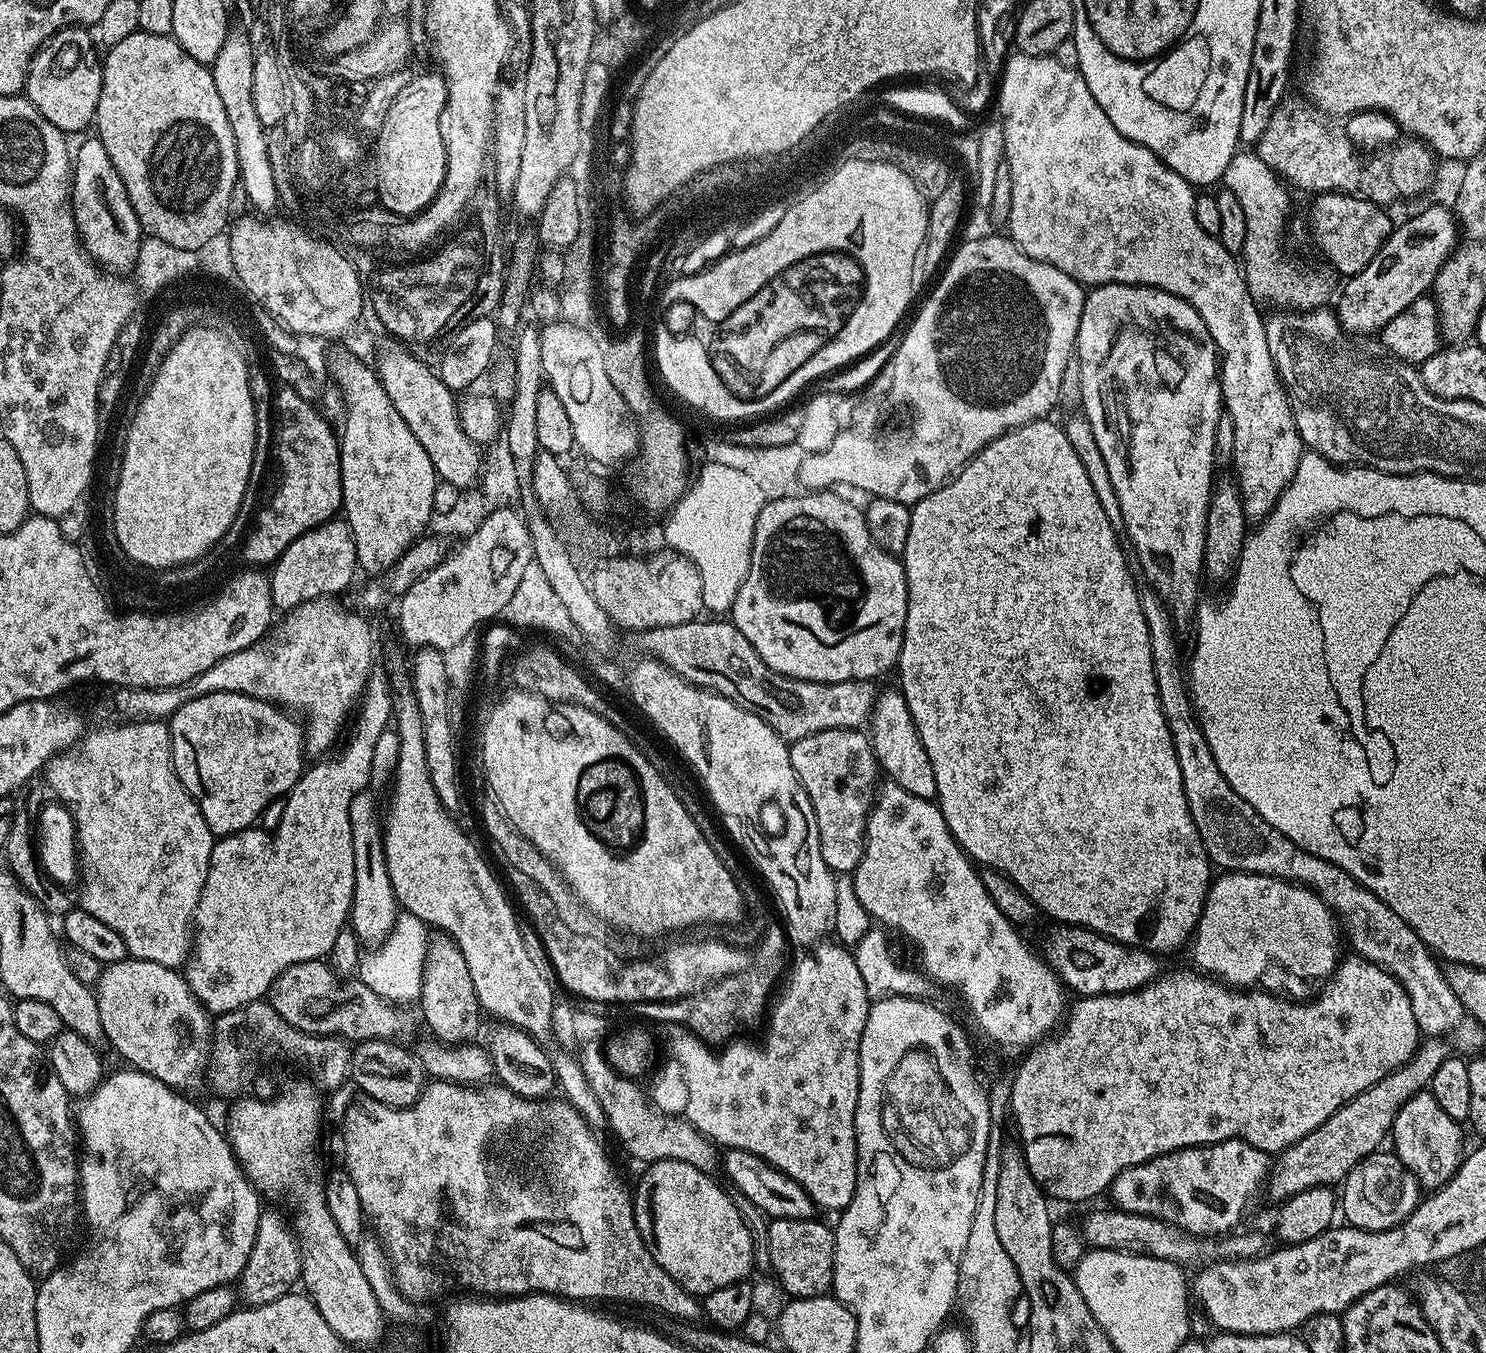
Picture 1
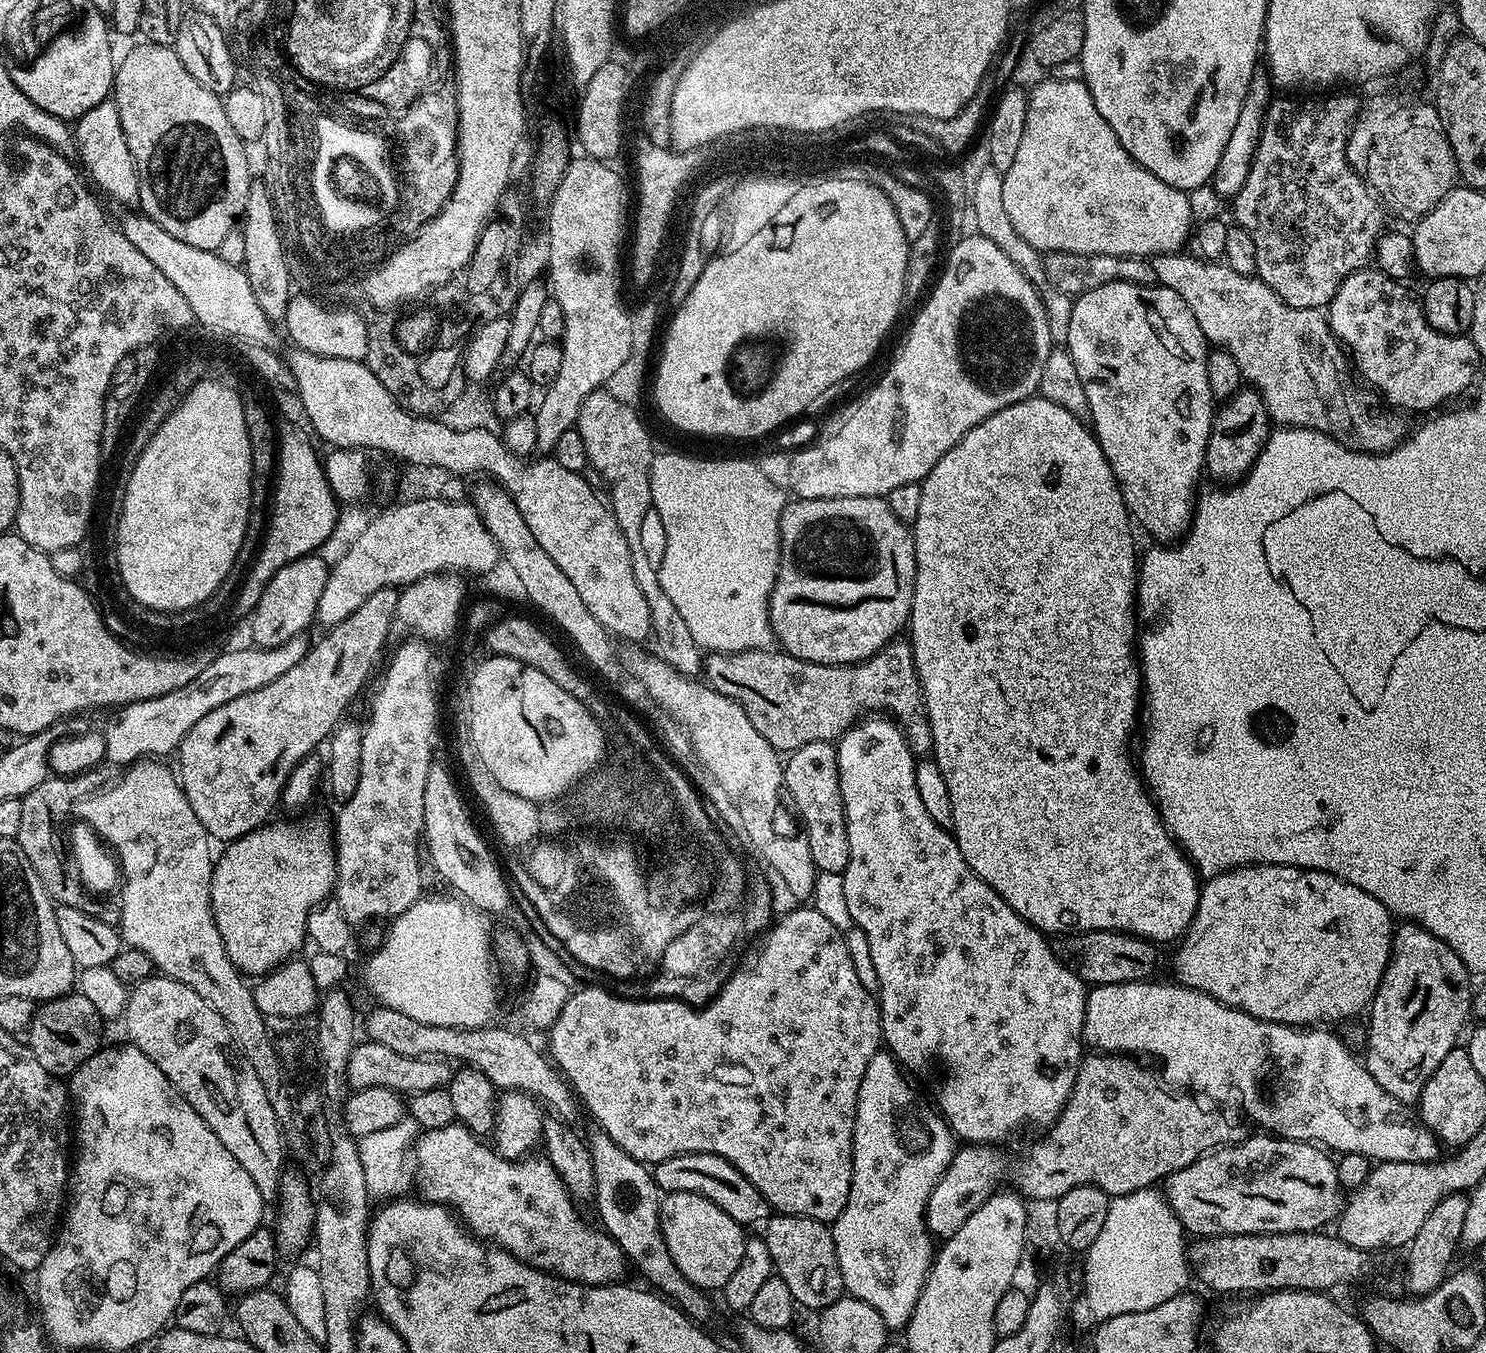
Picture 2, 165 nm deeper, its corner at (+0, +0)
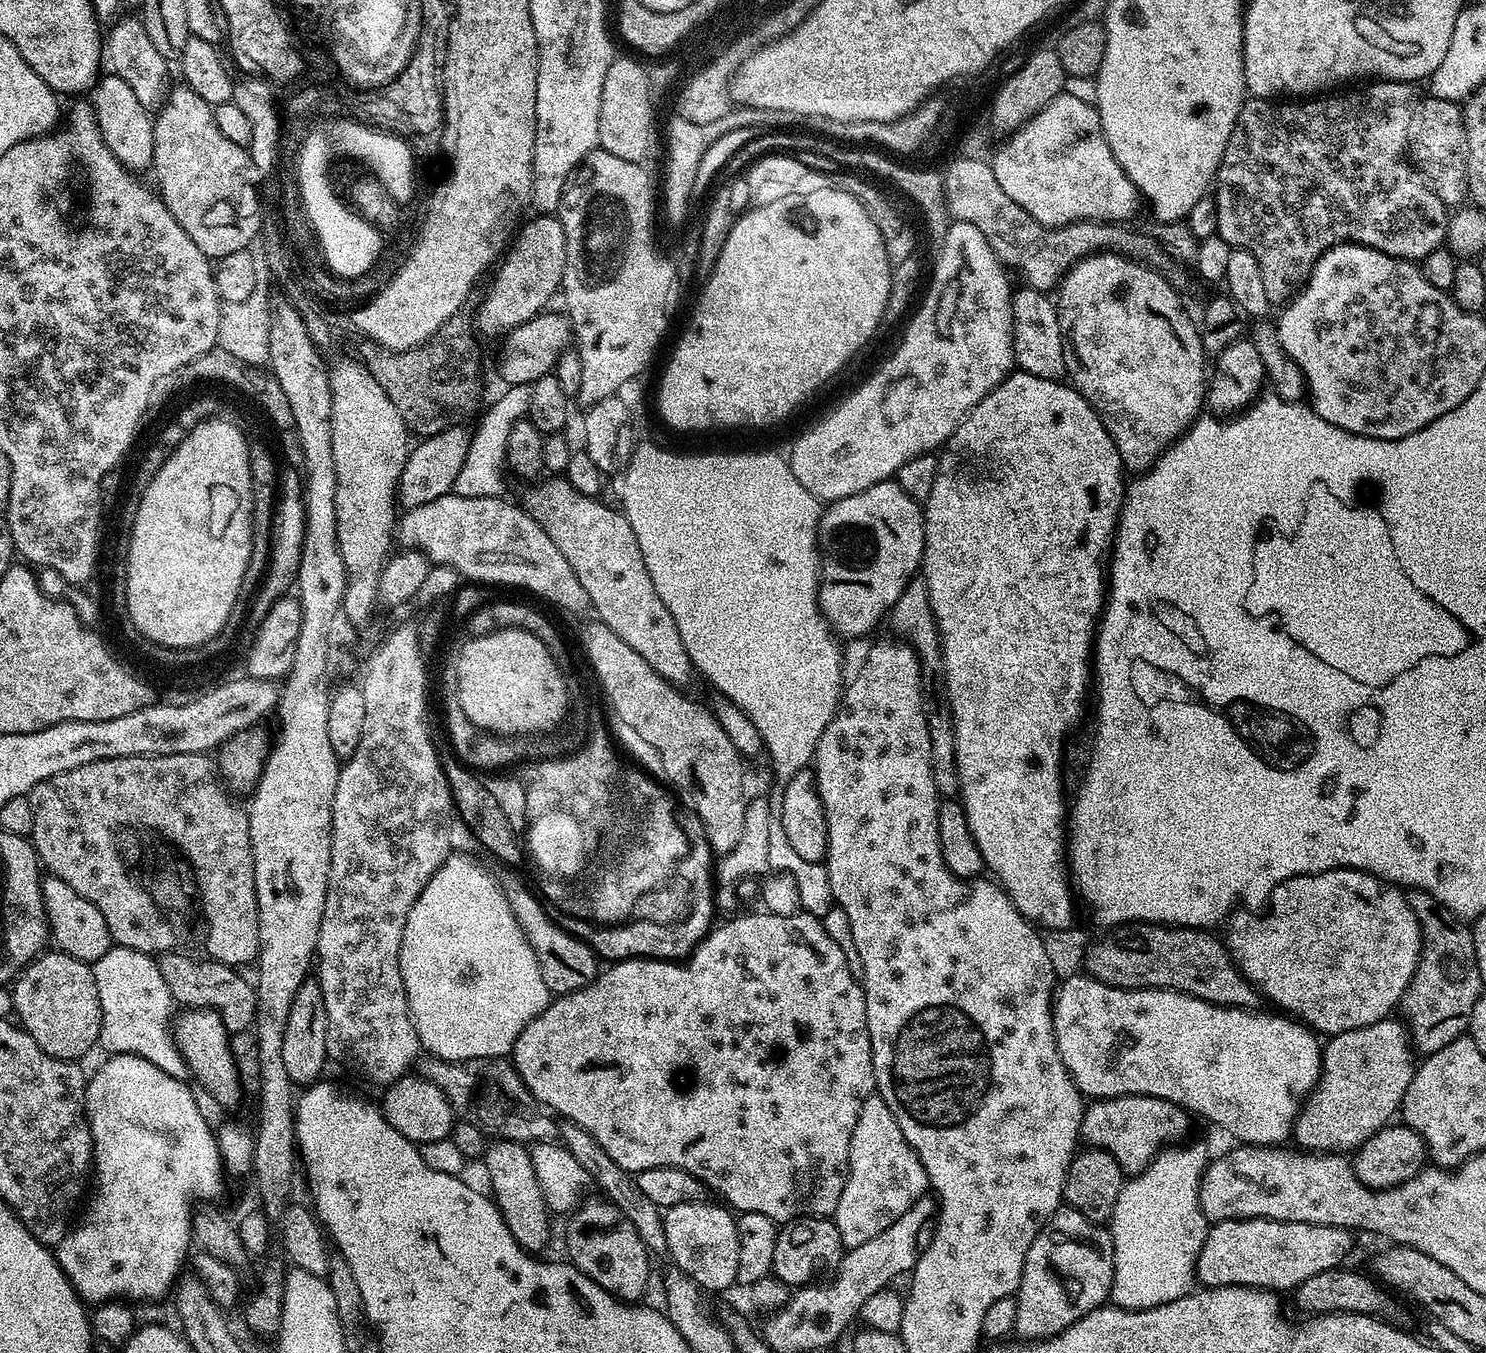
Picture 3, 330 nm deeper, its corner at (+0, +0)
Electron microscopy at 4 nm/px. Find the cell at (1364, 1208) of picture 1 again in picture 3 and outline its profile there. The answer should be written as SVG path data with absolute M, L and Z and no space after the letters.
M1217 1220L1211 1225L1196 1259L1195 1279L1205 1288L1242 1286L1291 1293L1306 1278L1339 1268L1352 1252L1353 1233L1329 1224L1281 1220Z

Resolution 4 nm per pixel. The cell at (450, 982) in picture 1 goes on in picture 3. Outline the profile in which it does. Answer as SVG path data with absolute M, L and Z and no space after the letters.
M496 1140L485 1147L482 1157L488 1184L492 1187L491 1199L500 1210L500 1217L510 1234L529 1254L540 1254L552 1236L552 1220L542 1190L538 1190L538 1178L534 1178L534 1168L530 1152L525 1145L509 1140Z

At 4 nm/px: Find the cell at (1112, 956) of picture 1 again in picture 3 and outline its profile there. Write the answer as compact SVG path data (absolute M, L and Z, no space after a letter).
M1335 868L1319 872L1313 876L1295 876L1286 882L1282 882L1273 892L1268 895L1268 902L1263 909L1264 916L1256 916L1252 910L1233 911L1230 919L1227 921L1228 936L1226 935L1226 947L1232 961L1236 964L1242 975L1254 985L1257 992L1265 1001L1277 1004L1281 1013L1295 1018L1301 1024L1307 1026L1311 1031L1317 1034L1323 1034L1331 1038L1342 1034L1346 1030L1358 1030L1362 1026L1370 1026L1379 1020L1389 1019L1393 1015L1394 1009L1399 1005L1404 996L1406 986L1410 986L1410 978L1414 978L1414 970L1420 961L1420 927L1418 918L1414 918L1414 910L1406 902L1404 892L1399 887L1391 883L1379 880L1369 872L1360 872L1357 868Z

